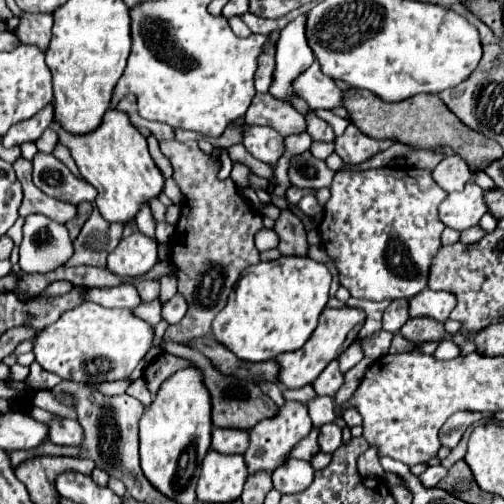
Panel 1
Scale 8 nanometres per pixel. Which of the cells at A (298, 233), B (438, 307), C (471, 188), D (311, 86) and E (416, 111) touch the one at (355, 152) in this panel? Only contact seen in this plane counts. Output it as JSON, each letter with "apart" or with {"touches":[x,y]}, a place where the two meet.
{"A":"apart","B":"apart","C":"apart","D":"apart","E":{"touches":[371,136]}}

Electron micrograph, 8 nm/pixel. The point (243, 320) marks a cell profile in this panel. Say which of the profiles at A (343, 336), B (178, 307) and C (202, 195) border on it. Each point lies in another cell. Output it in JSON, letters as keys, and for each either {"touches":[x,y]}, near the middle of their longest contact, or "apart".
{"A":{"touches":[306,339]},"B":"apart","C":{"touches":[224,305]}}

